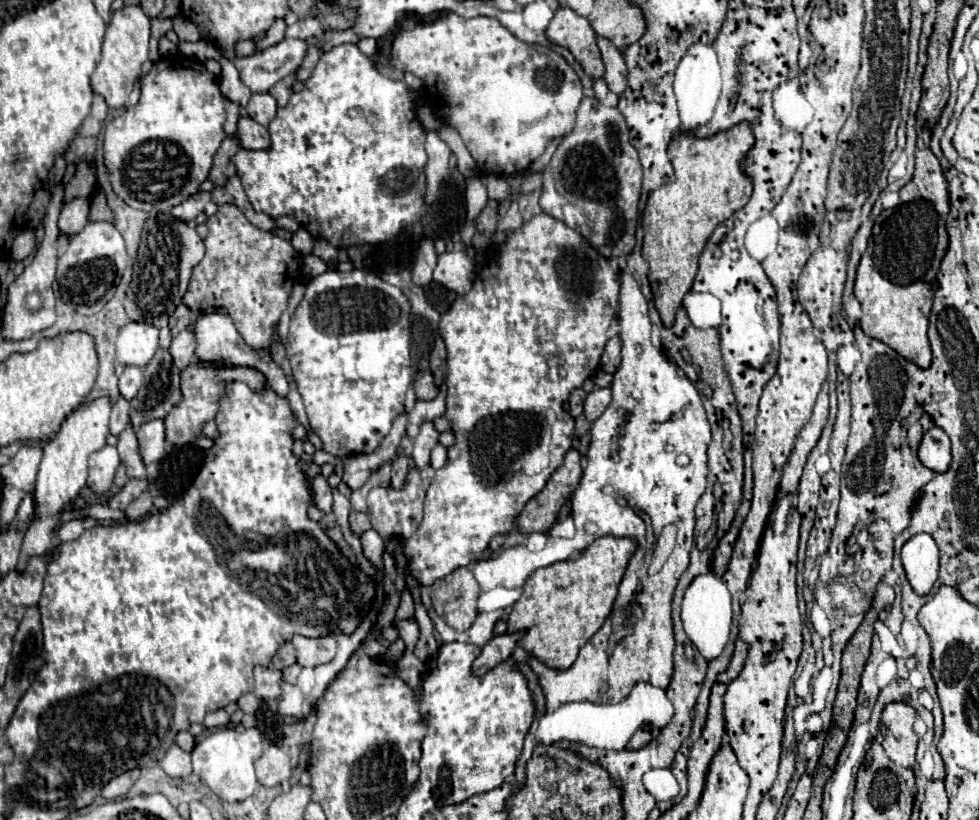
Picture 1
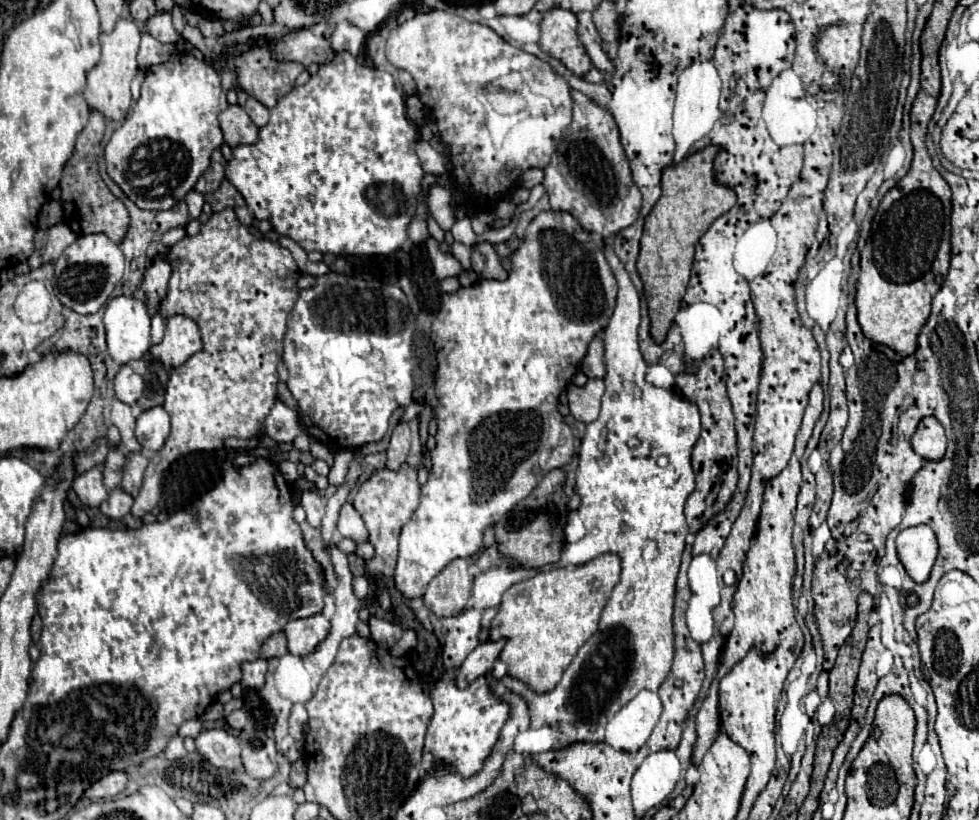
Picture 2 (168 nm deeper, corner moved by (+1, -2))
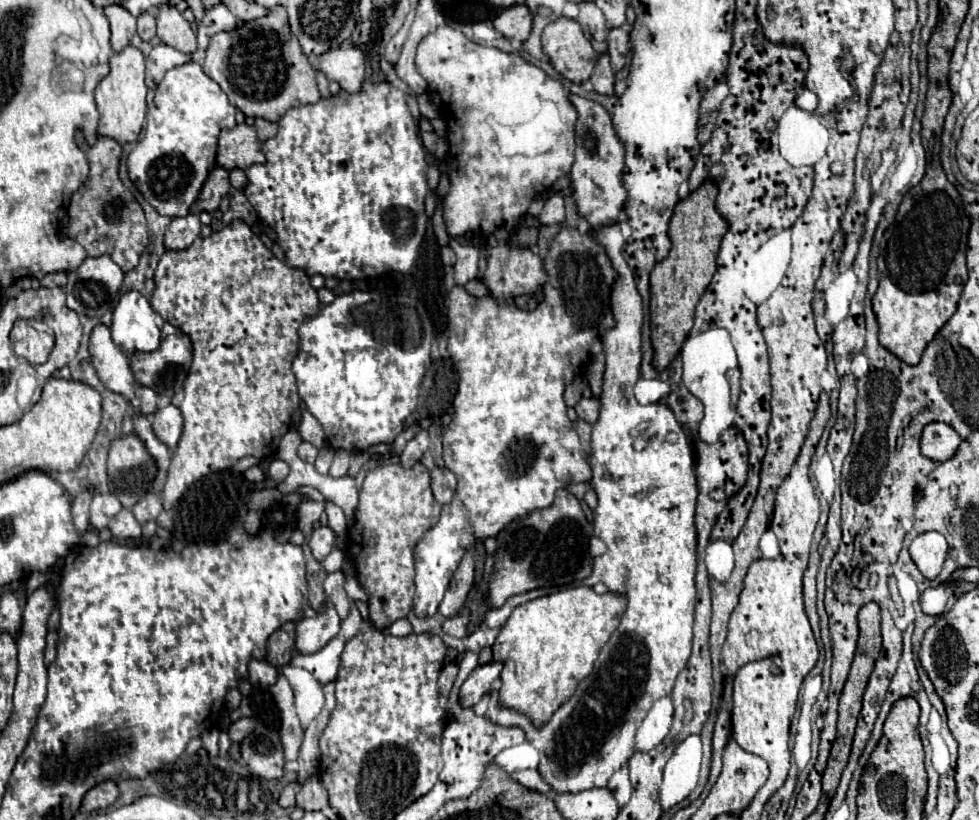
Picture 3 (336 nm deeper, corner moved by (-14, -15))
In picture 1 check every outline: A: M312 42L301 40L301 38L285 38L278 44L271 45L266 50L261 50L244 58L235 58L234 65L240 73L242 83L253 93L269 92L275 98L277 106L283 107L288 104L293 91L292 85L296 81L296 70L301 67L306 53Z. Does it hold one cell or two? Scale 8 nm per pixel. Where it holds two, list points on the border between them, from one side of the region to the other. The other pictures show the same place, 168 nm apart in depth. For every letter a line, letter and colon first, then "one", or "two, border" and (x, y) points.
A: two, border (294, 73), (286, 75), (267, 91)

